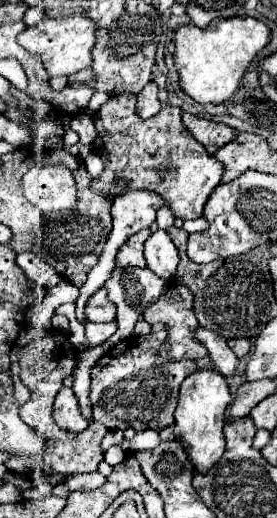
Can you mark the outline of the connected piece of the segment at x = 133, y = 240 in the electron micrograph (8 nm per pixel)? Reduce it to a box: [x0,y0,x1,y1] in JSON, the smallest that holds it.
[116,229,150,267]

